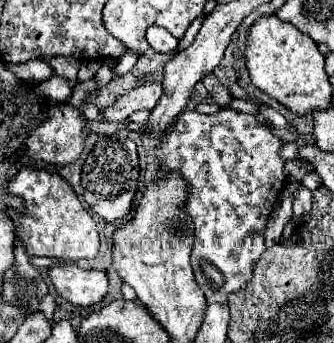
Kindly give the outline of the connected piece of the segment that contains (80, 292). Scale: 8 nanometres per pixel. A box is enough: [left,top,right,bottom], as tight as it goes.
[48,264,108,307]

